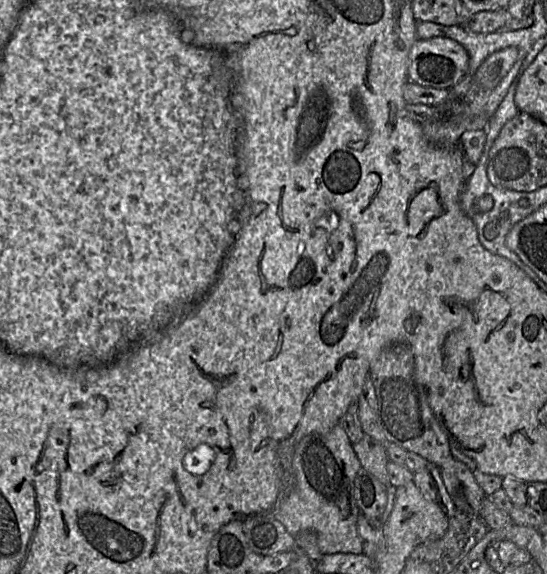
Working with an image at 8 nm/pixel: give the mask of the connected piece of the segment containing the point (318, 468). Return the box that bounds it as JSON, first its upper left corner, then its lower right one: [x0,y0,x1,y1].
[272,424,363,554]

